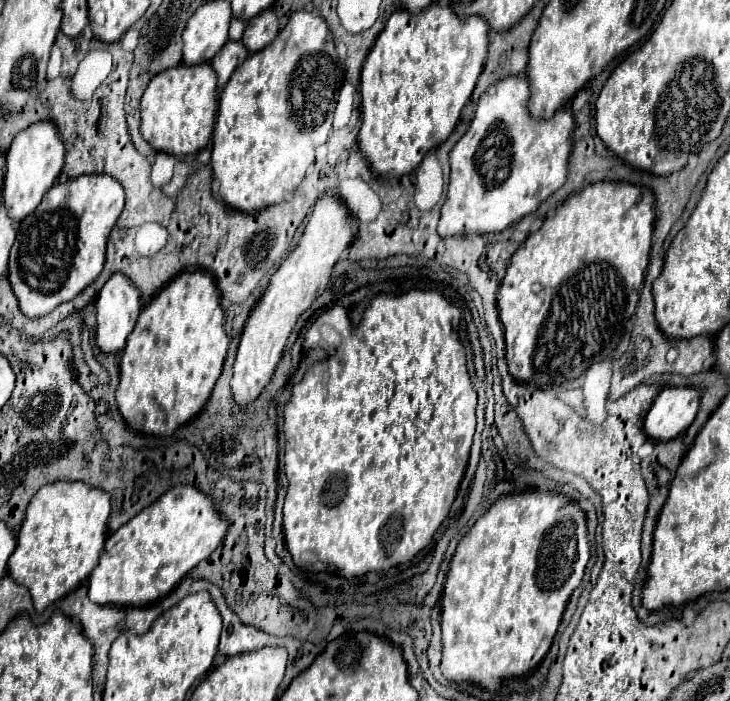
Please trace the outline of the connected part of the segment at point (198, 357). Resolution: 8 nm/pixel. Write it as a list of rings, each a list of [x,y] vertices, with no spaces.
[[[202,270],[178,274],[140,312],[140,318],[128,336],[124,354],[120,358],[120,384],[116,390],[120,414],[136,432],[170,436],[180,424],[188,422],[204,408],[222,372],[226,354],[228,336],[224,332],[224,310],[220,306],[220,292],[212,274]]]

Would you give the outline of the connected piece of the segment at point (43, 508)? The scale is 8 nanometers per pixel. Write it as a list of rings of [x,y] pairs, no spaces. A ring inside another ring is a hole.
[[[54,482],[34,494],[18,532],[18,546],[8,560],[8,574],[30,590],[38,612],[76,590],[96,568],[108,536],[110,508],[110,494],[86,482]]]

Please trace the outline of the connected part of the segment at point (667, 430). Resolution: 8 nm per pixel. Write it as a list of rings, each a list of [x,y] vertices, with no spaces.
[[[662,388],[644,420],[644,432],[654,440],[672,440],[682,434],[700,408],[700,392],[694,388]]]

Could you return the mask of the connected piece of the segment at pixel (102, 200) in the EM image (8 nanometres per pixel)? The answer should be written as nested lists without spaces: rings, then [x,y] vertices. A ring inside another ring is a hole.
[[[86,174],[52,186],[42,204],[20,222],[10,252],[8,280],[26,316],[44,316],[98,278],[106,240],[124,208],[124,188],[108,174]]]

